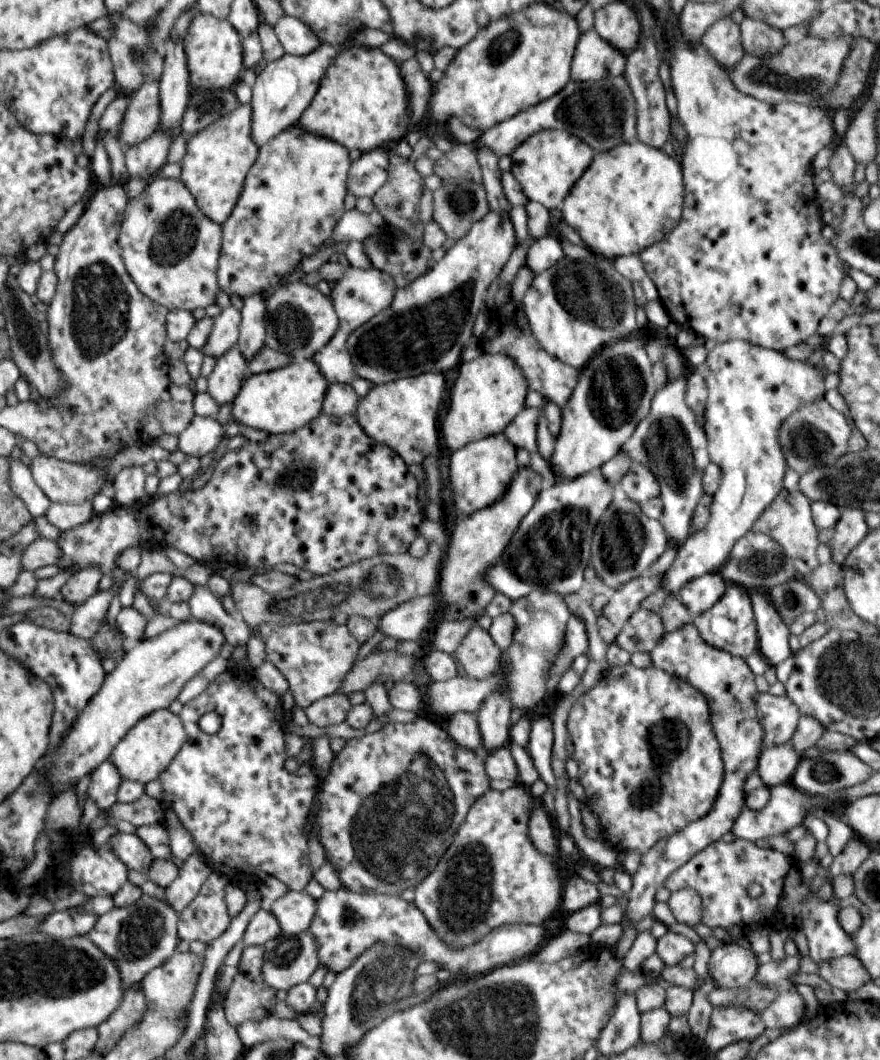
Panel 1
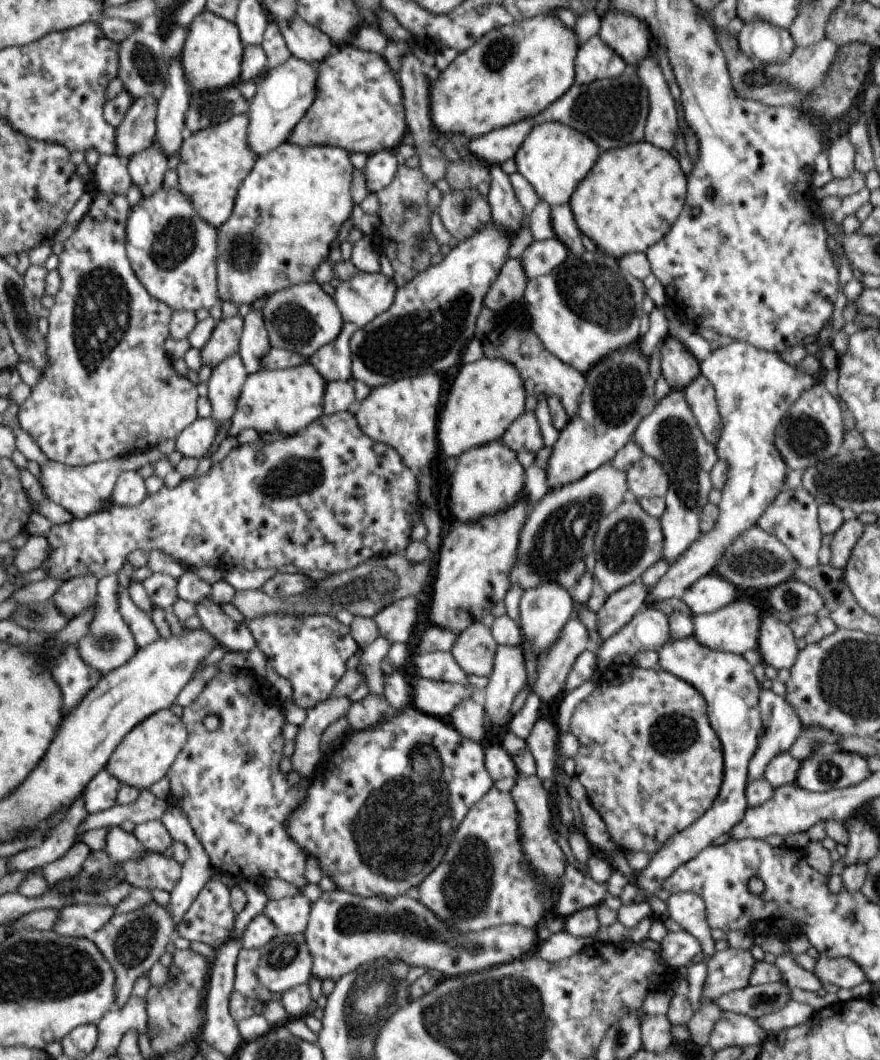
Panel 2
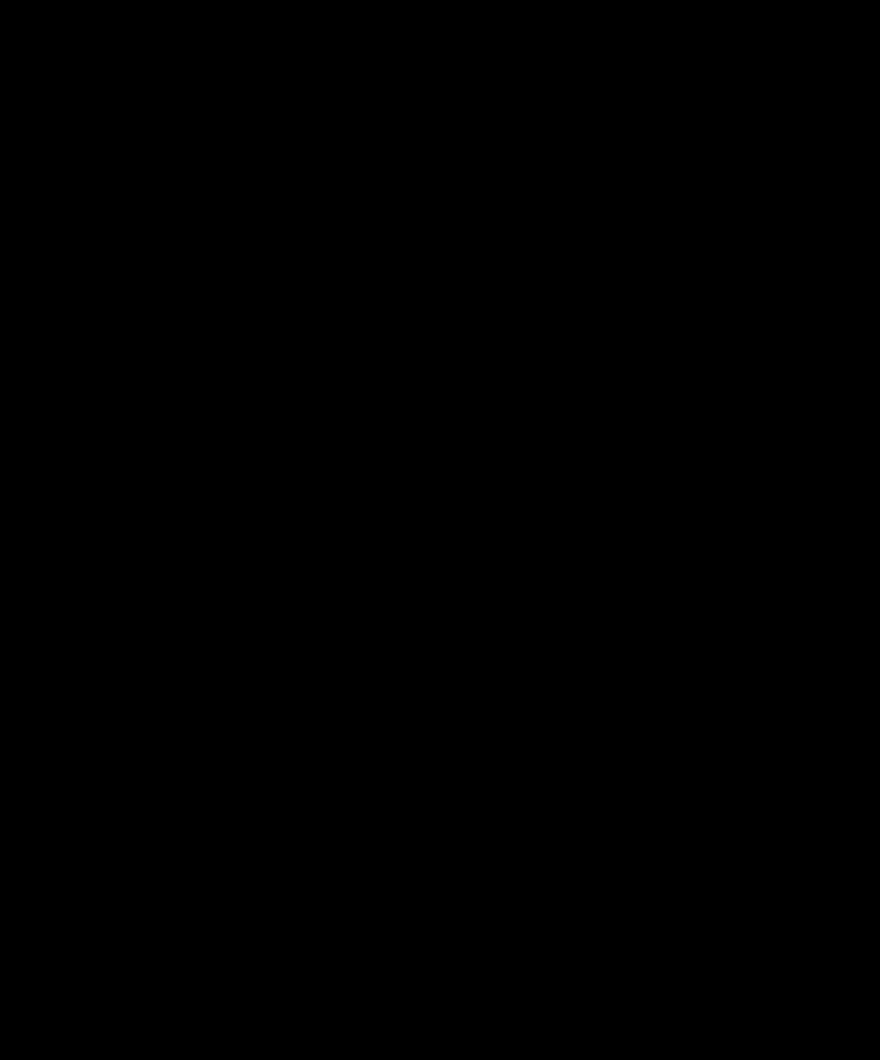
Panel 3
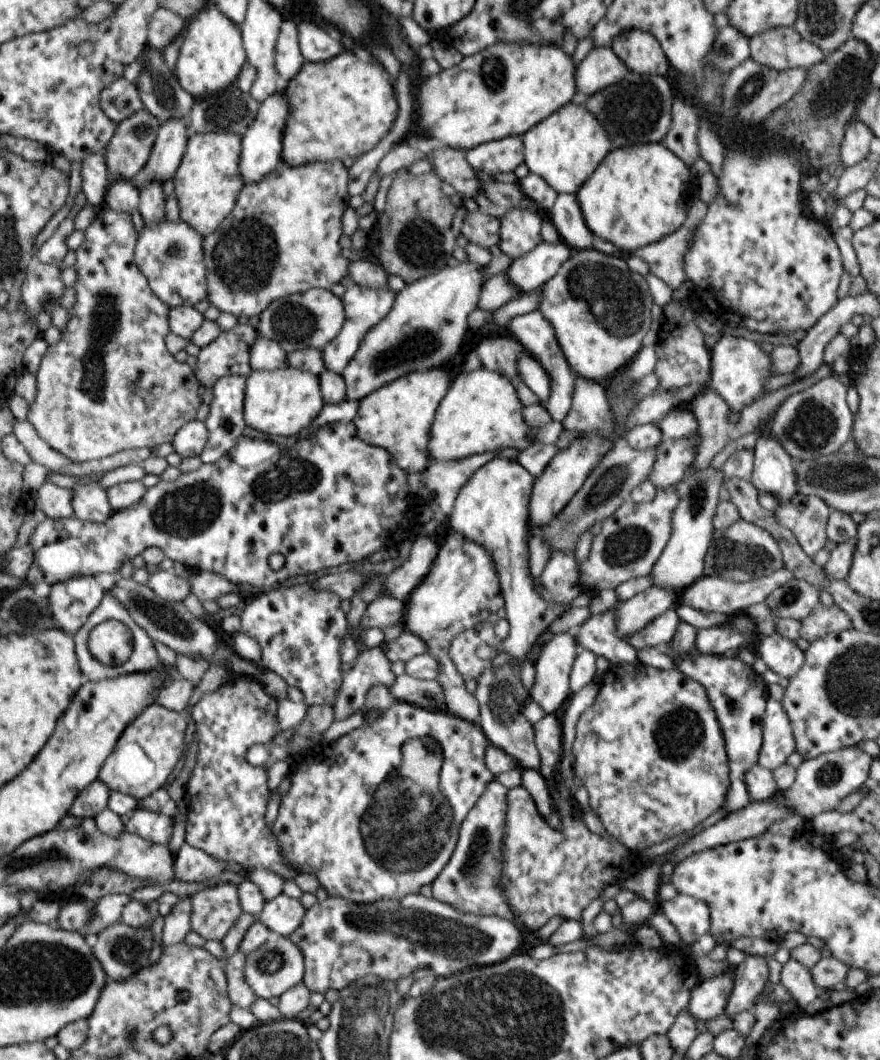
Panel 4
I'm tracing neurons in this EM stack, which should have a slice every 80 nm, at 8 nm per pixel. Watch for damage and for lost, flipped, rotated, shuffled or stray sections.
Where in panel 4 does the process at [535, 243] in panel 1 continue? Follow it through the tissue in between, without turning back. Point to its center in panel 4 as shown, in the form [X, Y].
[531, 272]

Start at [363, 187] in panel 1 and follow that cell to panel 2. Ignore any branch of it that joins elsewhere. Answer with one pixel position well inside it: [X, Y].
[381, 168]

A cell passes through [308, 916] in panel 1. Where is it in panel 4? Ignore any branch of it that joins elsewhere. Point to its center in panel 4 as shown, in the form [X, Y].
[282, 915]

